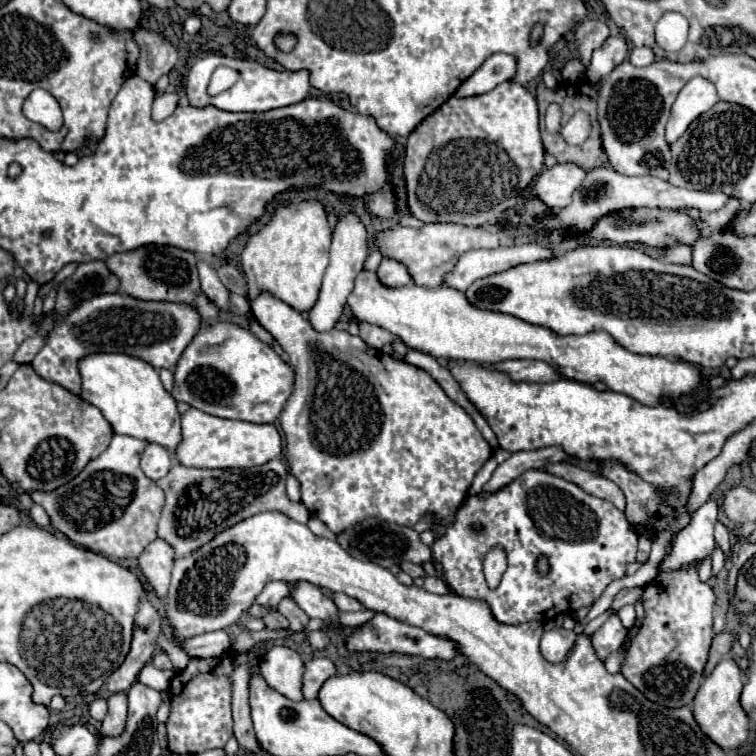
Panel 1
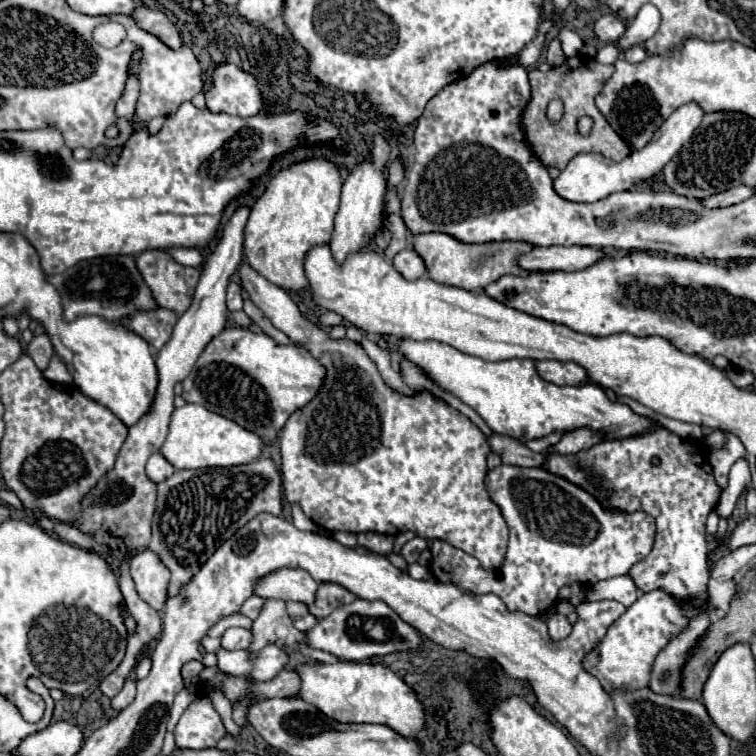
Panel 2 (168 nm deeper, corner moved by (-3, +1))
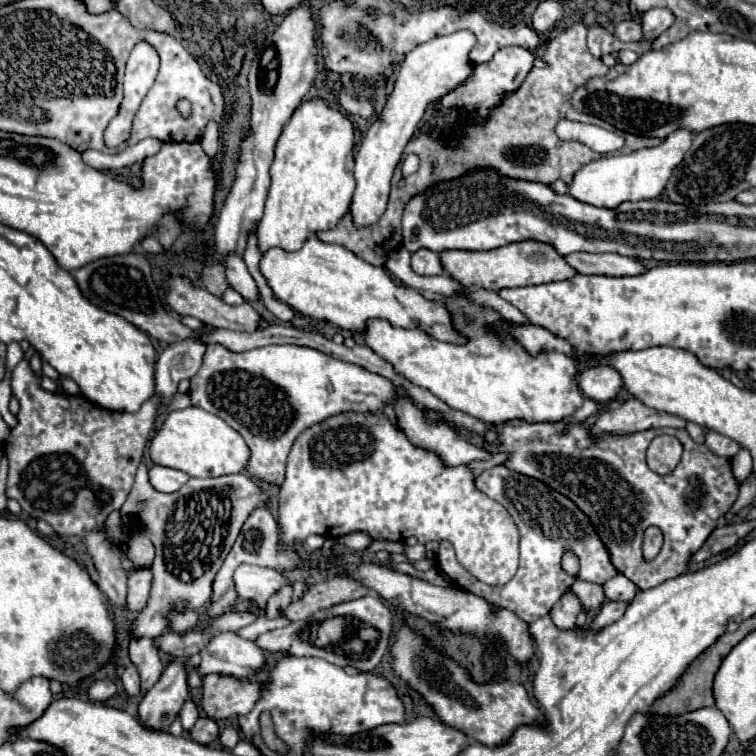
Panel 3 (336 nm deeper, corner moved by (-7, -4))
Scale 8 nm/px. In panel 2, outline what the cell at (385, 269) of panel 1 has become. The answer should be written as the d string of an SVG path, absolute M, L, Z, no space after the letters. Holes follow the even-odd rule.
M405 248L401 250L395 258L393 258L393 266L403 274L403 278L407 280L417 280L423 278L427 274L425 262L421 260L419 254L415 254L413 248ZM415 268L417 268L417 276L415 276Z

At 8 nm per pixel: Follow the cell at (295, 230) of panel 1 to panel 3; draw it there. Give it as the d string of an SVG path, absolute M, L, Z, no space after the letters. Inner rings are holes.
M313 99L301 103L291 115L289 123L275 147L275 159L271 165L271 187L265 203L265 215L257 225L257 247L261 253L281 247L287 253L299 251L309 235L333 229L339 219L349 211L351 195L355 191L353 179L353 125L339 111L329 109L325 101Z

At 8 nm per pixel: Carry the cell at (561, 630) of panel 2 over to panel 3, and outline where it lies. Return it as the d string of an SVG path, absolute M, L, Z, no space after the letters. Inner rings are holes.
M567 591L563 599L559 599L559 603L555 603L555 607L551 609L551 619L561 631L573 631L579 611L581 611L579 599Z

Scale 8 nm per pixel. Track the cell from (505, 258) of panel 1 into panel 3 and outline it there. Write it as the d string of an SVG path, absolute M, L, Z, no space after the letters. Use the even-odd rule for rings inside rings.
M569 253L565 261L581 275L639 275L643 265L637 259L623 257L617 253Z

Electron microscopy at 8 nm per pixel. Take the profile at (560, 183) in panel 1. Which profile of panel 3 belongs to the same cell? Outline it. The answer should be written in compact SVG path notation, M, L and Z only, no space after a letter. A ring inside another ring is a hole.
M677 129L669 133L661 145L651 149L641 149L631 155L607 155L597 161L583 165L569 185L569 195L581 203L589 203L595 207L613 209L623 201L639 201L639 199L655 199L665 189L673 169L683 161L685 153L691 149L693 133L689 129Z

